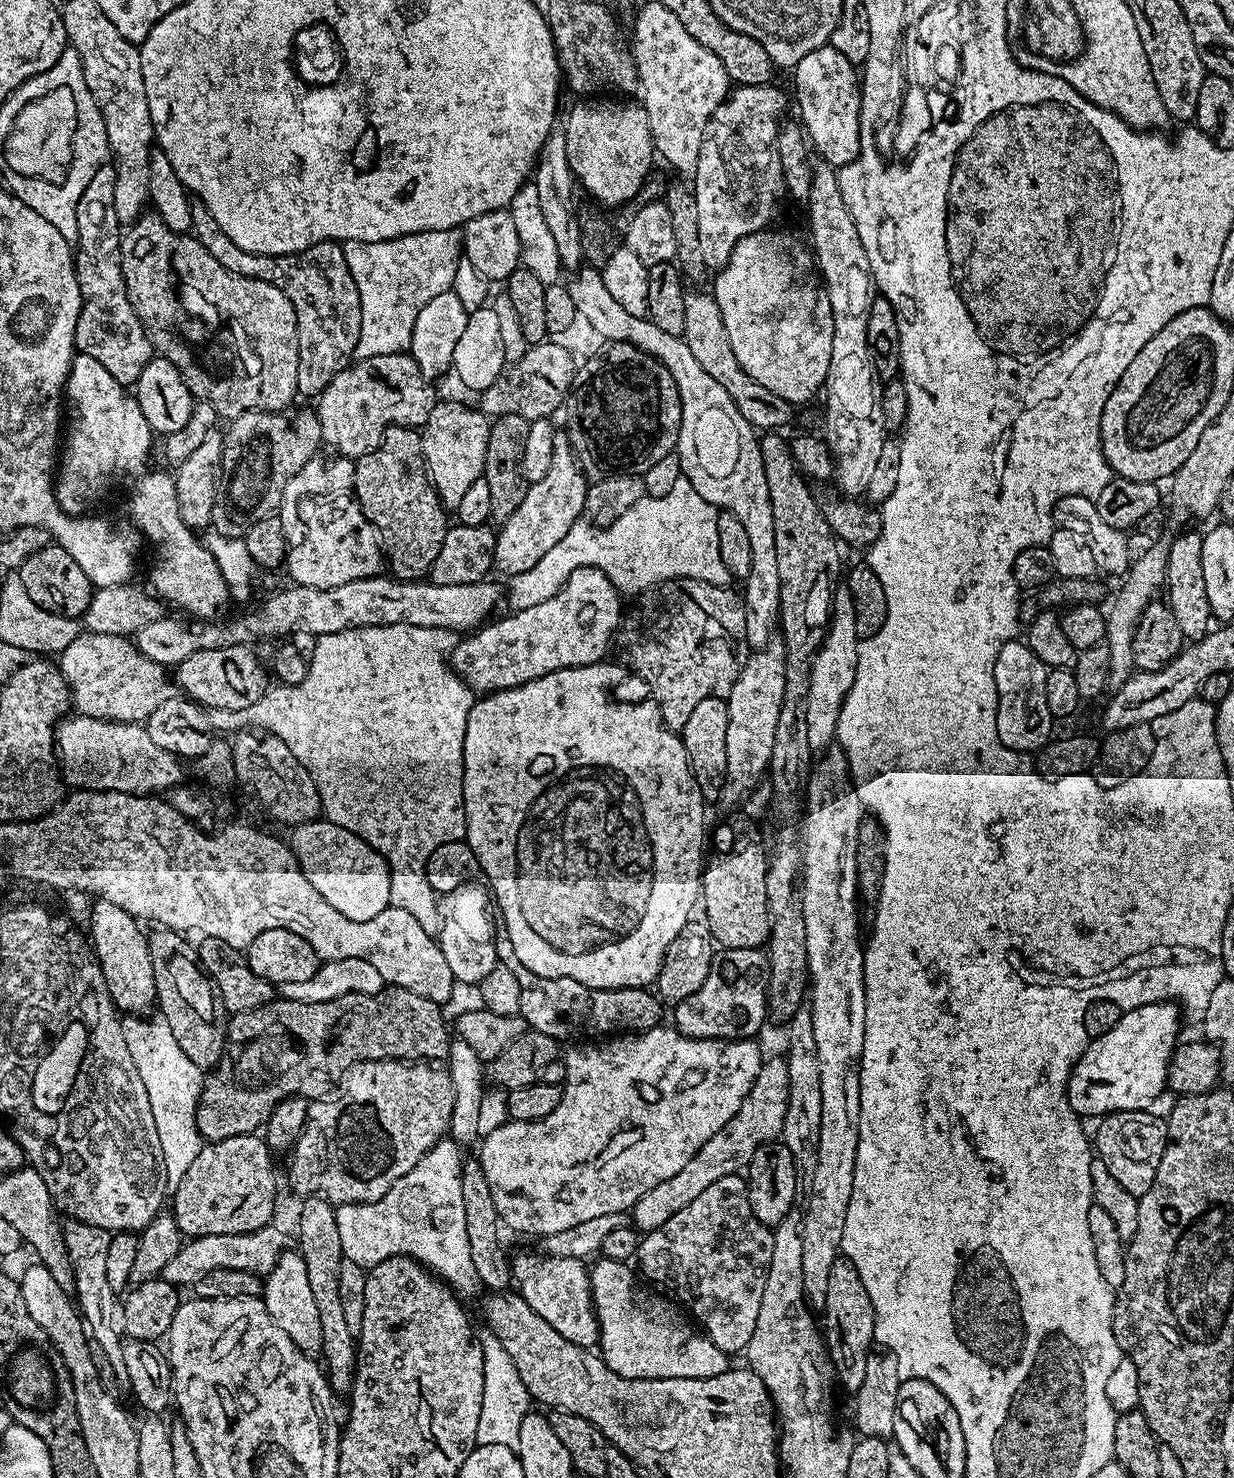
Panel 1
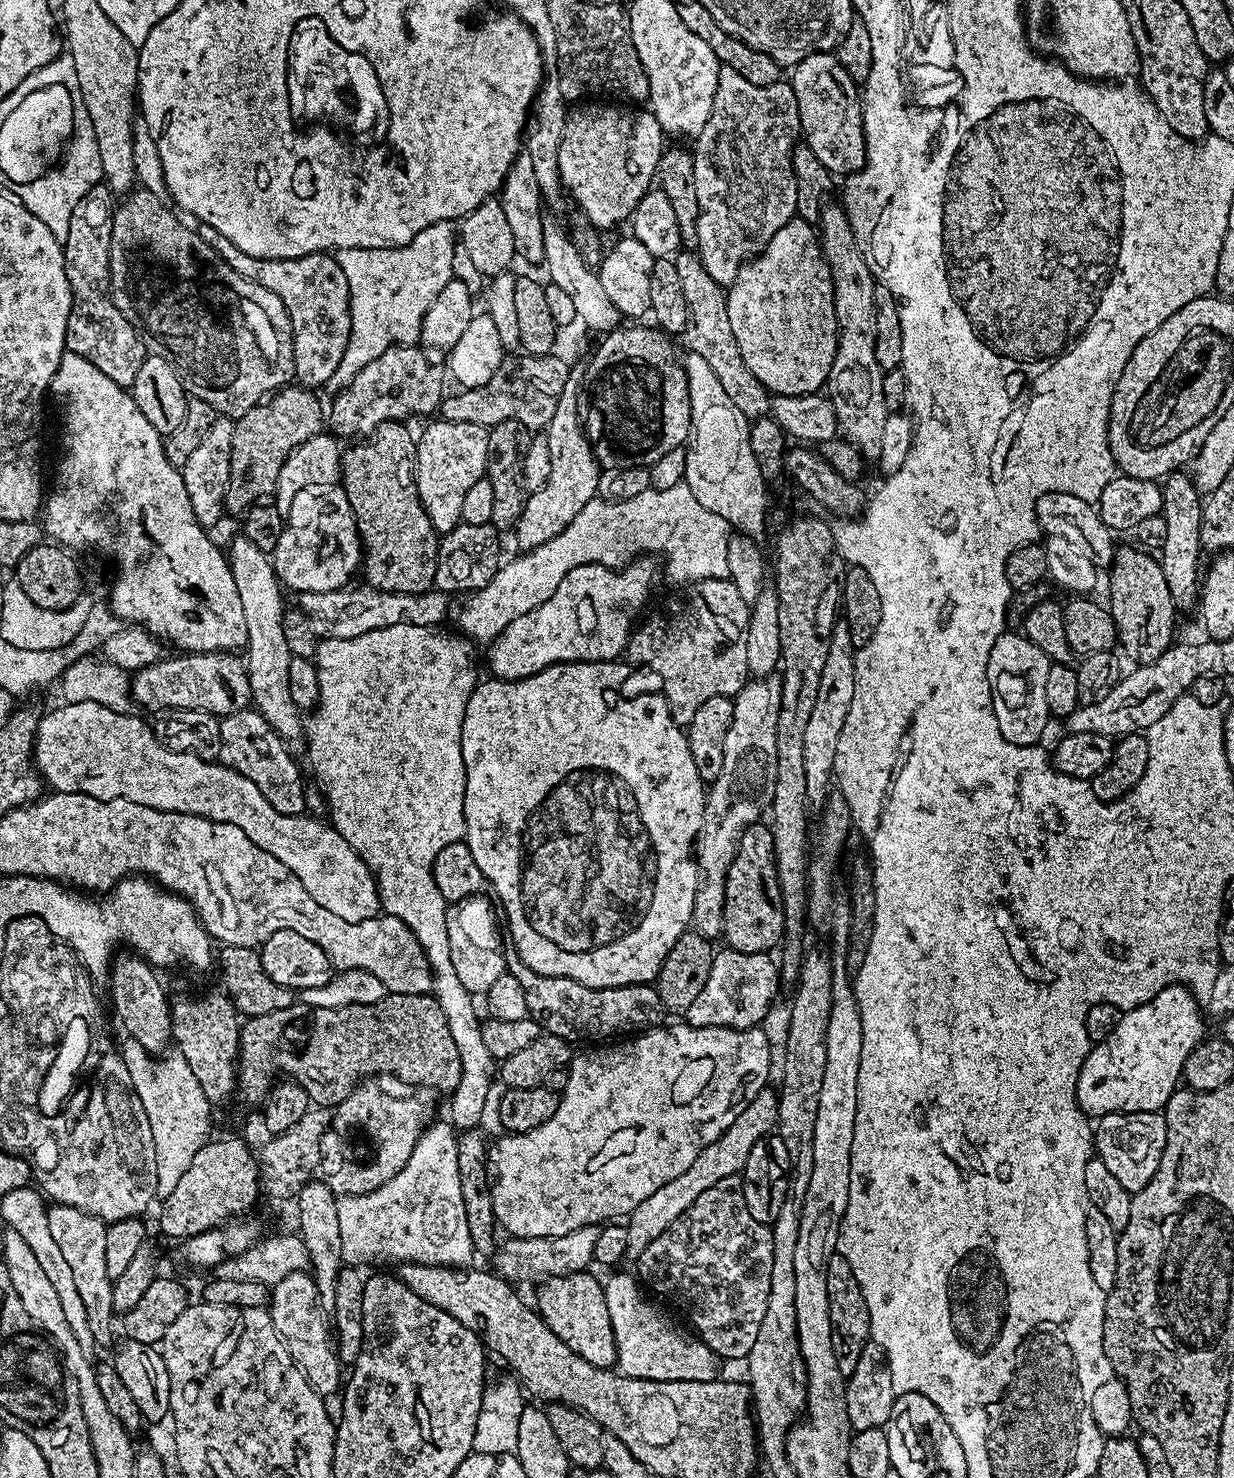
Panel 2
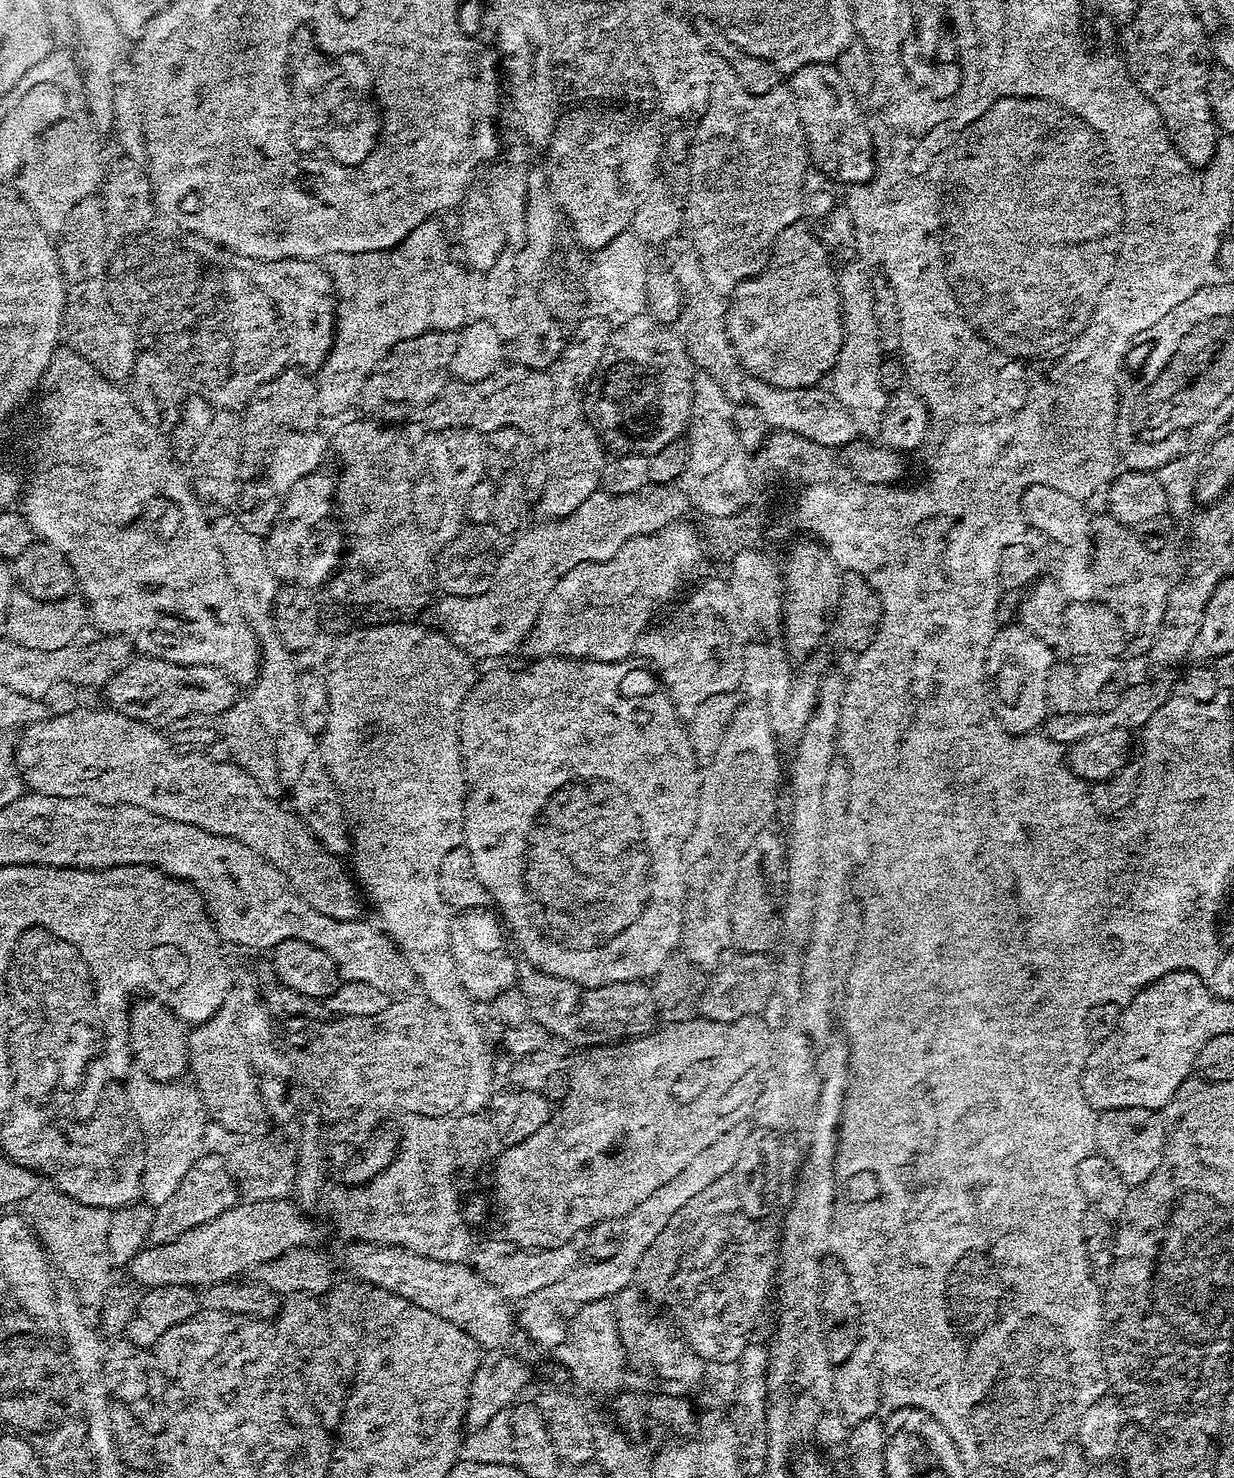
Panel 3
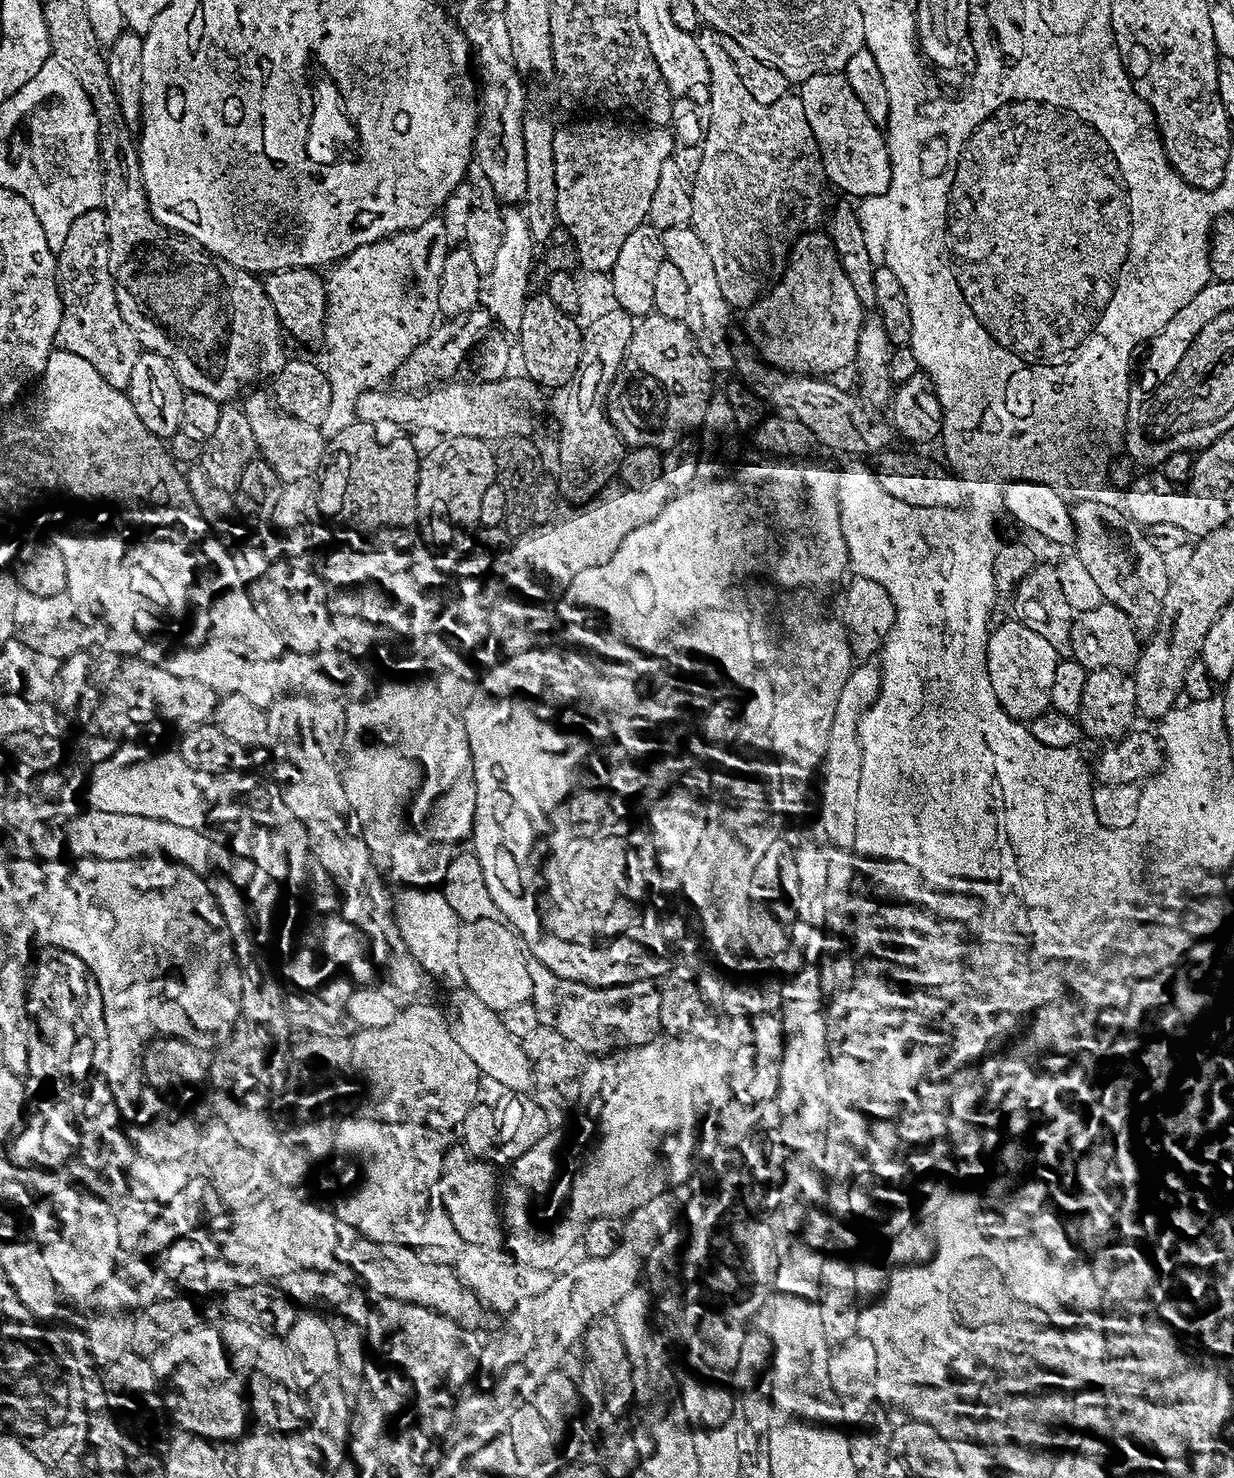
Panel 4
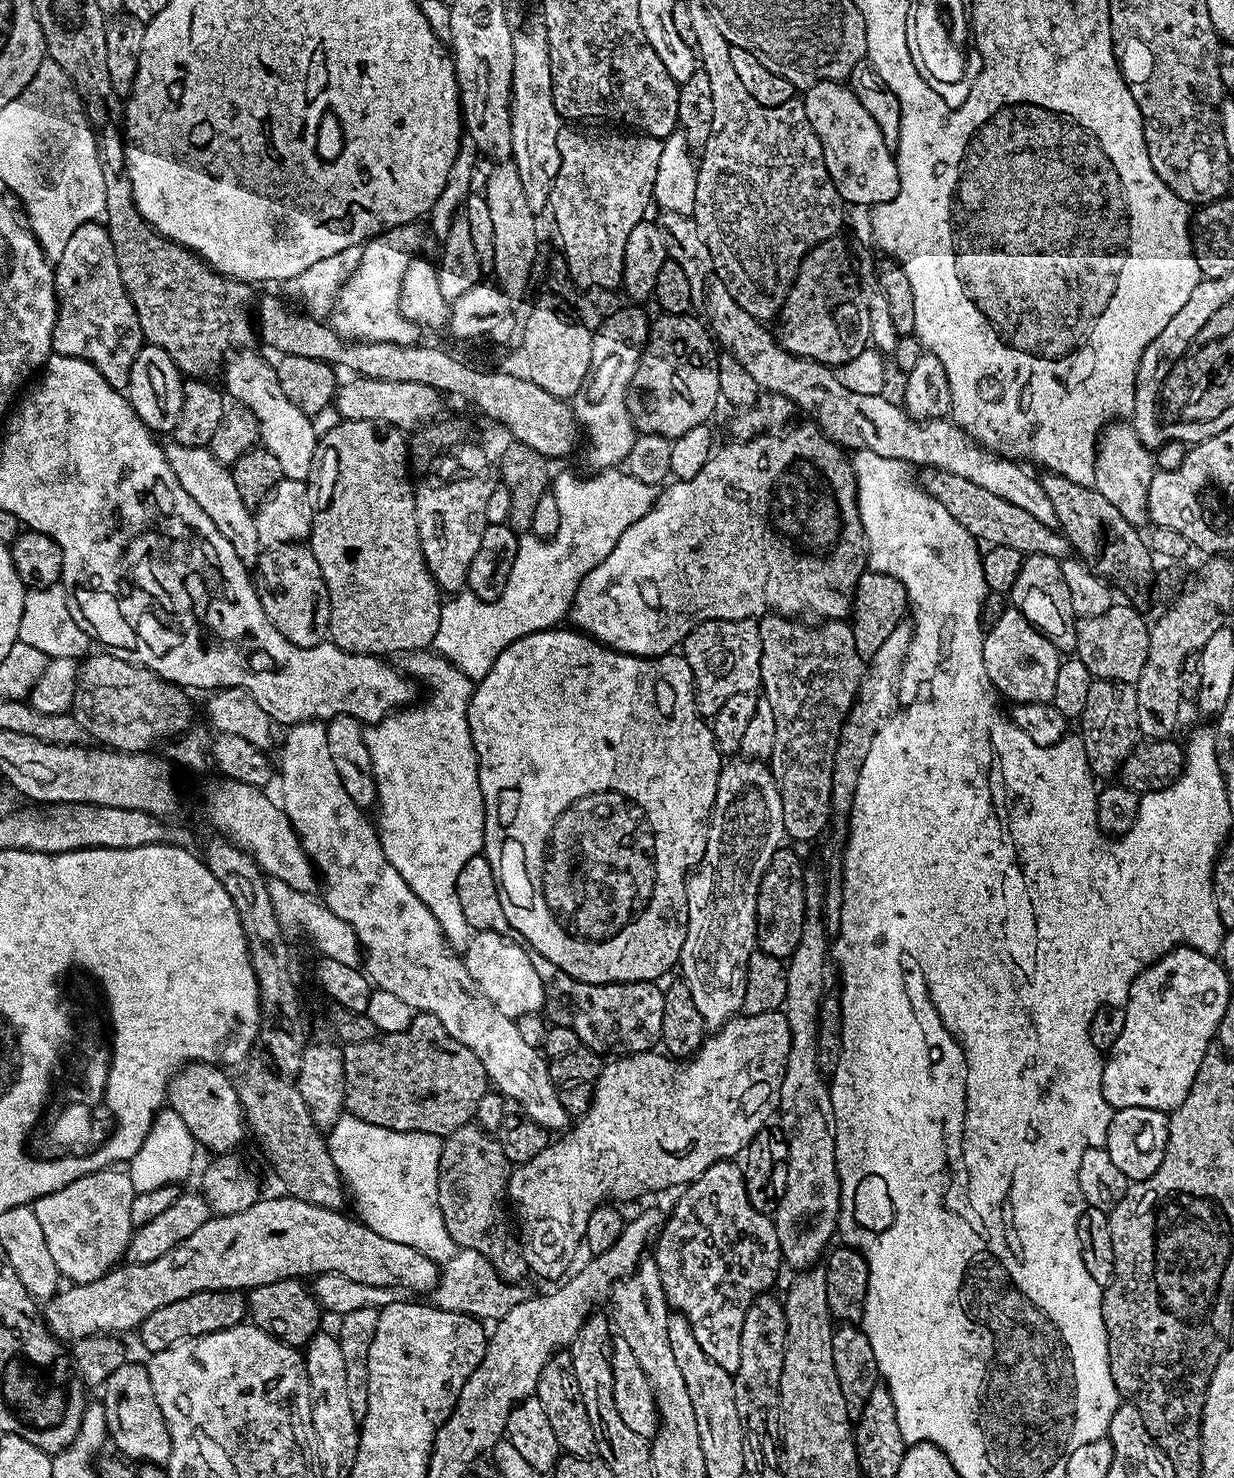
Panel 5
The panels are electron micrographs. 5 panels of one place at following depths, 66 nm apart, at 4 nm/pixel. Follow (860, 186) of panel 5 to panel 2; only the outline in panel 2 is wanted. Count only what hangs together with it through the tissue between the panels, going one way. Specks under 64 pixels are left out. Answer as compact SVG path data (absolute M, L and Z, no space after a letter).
M815 52L800 61L791 69L790 83L794 90L794 98L798 98L798 114L800 115L800 131L803 143L807 144L814 154L818 154L818 162L826 166L833 174L851 174L864 167L866 160L866 138L864 137L864 118L866 109L862 103L862 92L857 81L846 74L842 62L832 52Z

